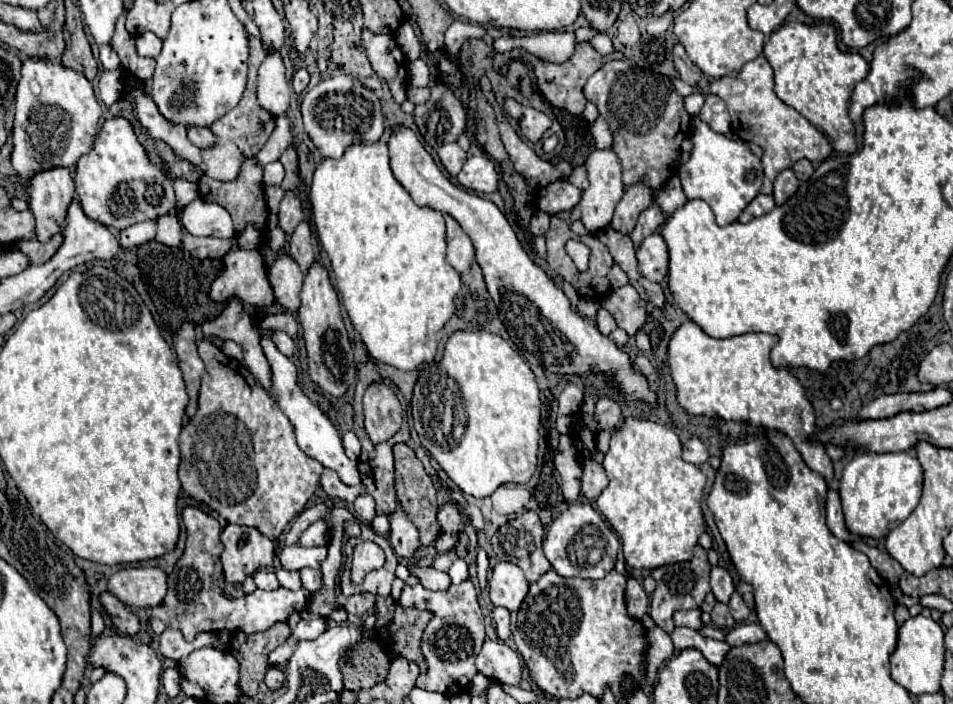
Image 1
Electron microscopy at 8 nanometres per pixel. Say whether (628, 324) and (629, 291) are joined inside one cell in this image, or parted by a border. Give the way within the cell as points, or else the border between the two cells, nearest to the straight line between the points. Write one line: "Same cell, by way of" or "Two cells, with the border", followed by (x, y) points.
Same cell, by way of (627, 308)

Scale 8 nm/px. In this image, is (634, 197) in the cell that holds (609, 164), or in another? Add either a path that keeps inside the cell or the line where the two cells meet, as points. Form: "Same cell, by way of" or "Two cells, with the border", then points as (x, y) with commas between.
Two cells, with the border (609, 226), (609, 224), (612, 222), (616, 205), (620, 202), (620, 199), (622, 199), (626, 189)

